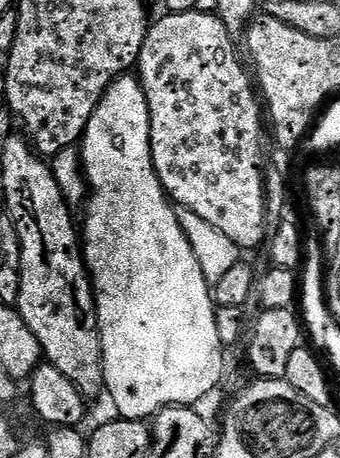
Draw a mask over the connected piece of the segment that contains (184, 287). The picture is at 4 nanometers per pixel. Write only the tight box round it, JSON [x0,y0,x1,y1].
[78,74,226,421]

